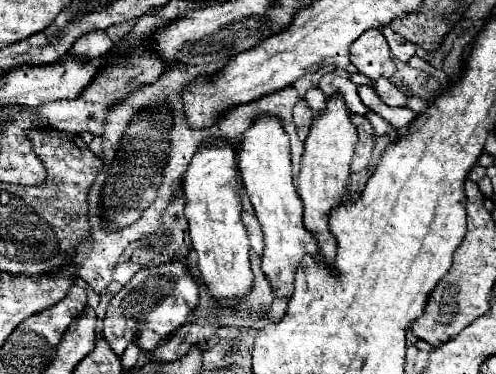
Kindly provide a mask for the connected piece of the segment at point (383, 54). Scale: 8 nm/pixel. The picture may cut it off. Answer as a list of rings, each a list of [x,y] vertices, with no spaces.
[[[369,29],[355,43],[351,43],[349,57],[357,71],[367,75],[369,79],[391,79],[397,71],[389,45],[379,29]]]

